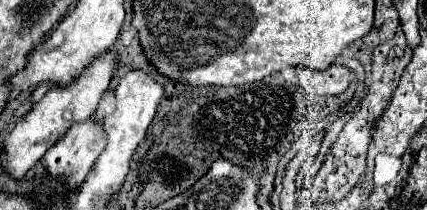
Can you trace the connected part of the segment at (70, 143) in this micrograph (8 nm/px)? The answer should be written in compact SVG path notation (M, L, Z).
M93 118L81 120L79 124L73 124L73 128L69 128L69 132L65 132L65 136L61 136L61 140L57 140L57 144L53 144L53 148L49 148L45 152L43 164L45 164L49 176L63 176L67 180L69 188L75 190L85 180L85 176L89 174L93 162L103 152L103 148L105 148L103 122L97 122Z

